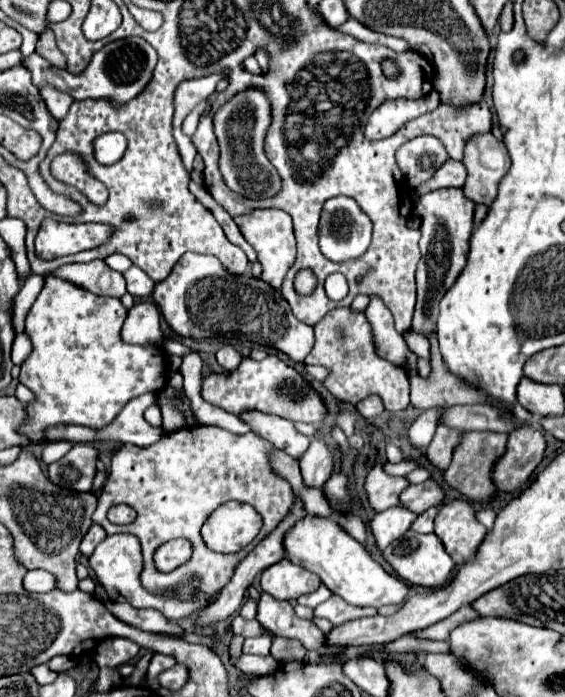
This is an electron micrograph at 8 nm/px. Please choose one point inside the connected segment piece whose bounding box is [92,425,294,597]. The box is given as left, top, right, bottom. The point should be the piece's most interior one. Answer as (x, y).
(174, 485)

